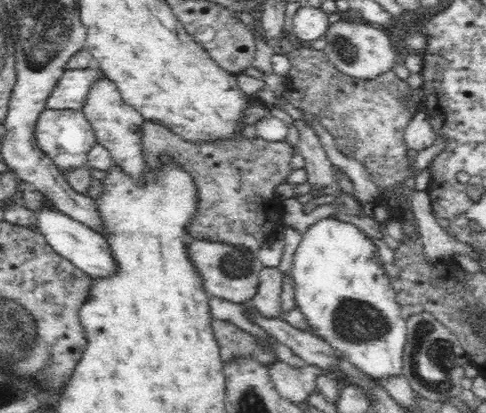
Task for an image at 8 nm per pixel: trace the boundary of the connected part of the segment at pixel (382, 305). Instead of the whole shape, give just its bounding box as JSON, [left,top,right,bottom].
[291,216,406,381]

